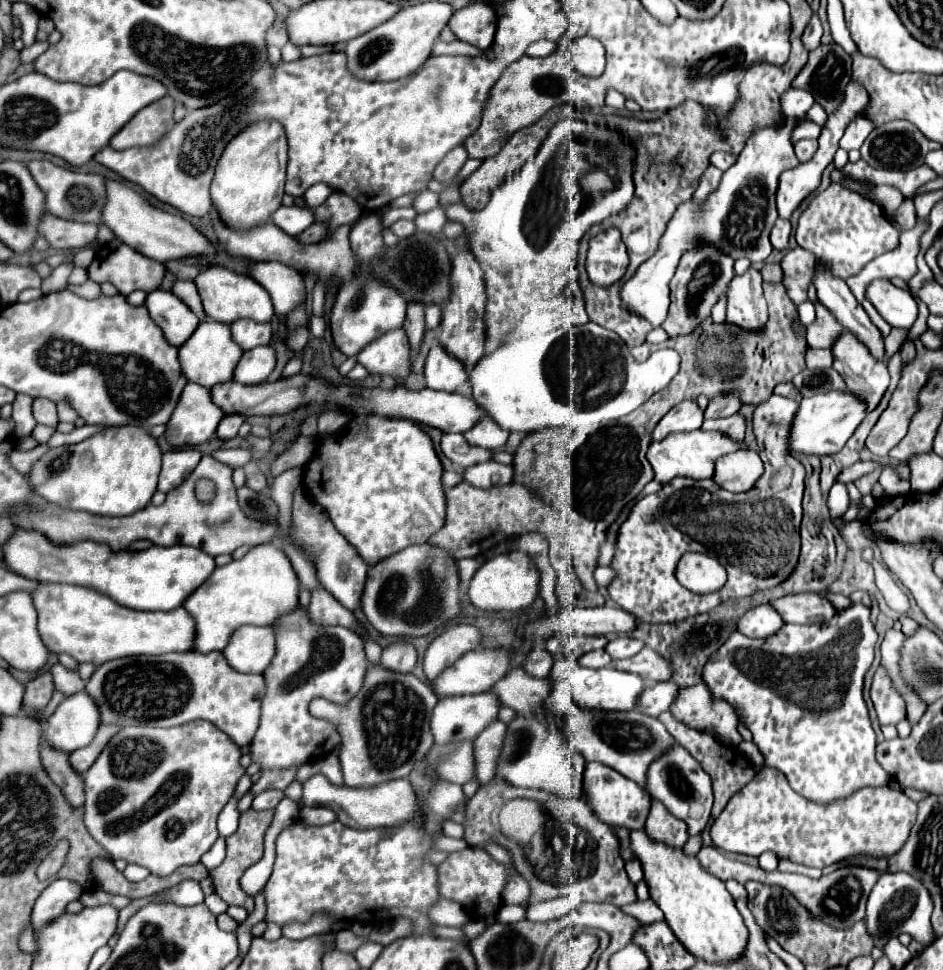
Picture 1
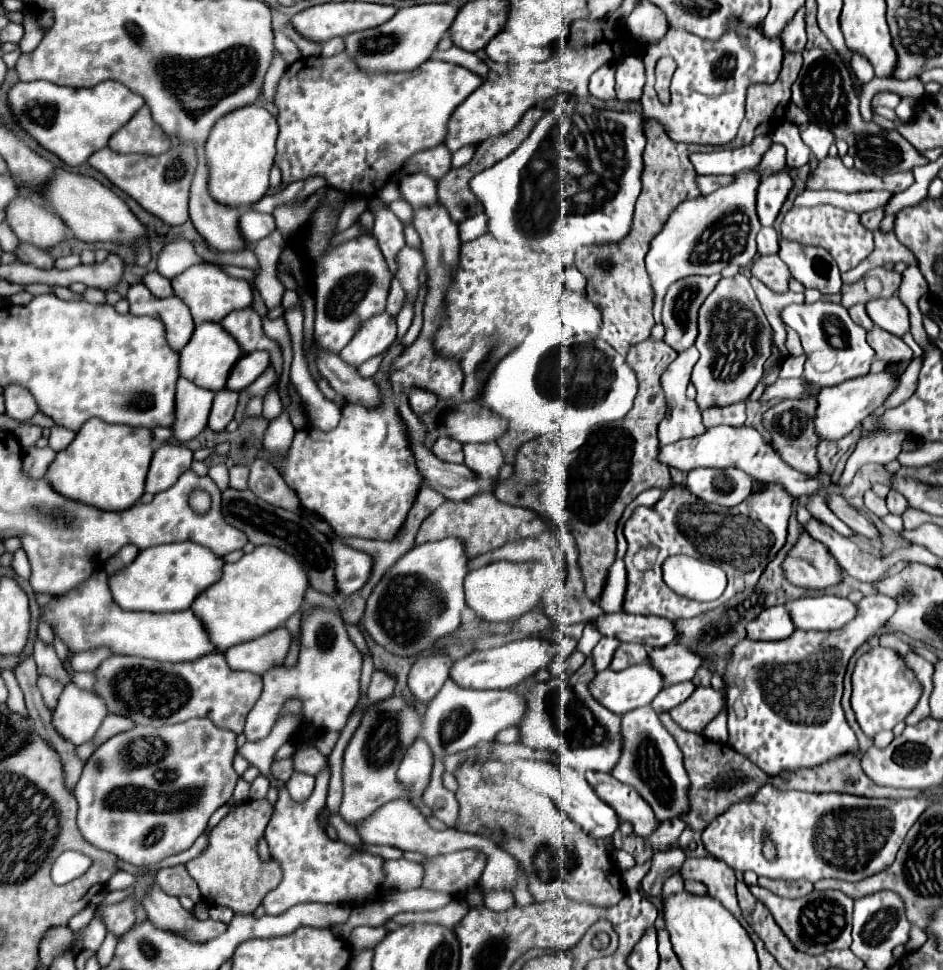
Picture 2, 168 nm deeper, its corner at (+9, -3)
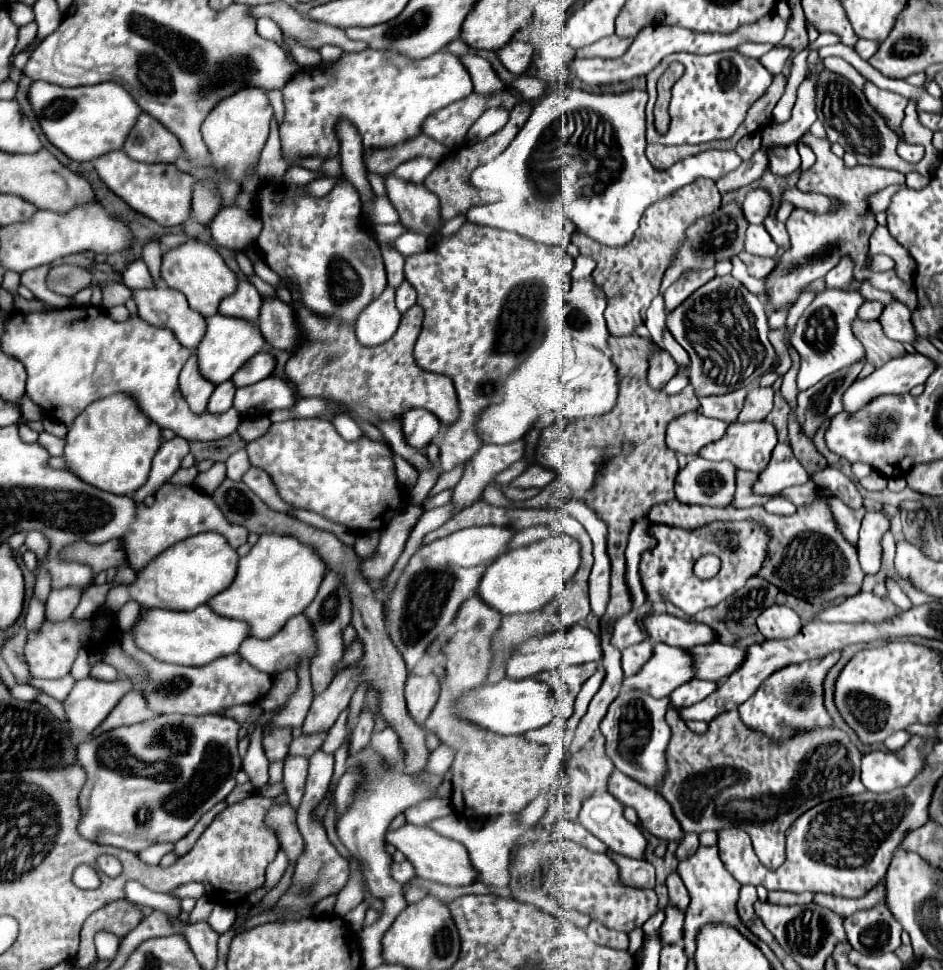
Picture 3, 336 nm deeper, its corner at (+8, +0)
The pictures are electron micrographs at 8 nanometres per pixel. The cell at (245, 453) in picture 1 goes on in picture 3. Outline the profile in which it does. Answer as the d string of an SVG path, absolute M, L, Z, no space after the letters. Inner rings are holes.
M190 467L190 469L178 469L176 475L172 475L170 483L192 483L198 475L198 469L196 467Z

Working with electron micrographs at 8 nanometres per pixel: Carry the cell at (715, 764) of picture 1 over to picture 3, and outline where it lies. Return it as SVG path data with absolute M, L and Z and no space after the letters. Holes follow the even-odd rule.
M668 707L666 711L666 721L672 727L672 739L668 743L668 779L664 779L664 793L662 797L668 799L668 803L672 805L672 813L674 817L680 821L682 831L684 833L702 833L702 831L720 831L724 827L744 827L752 839L754 851L760 857L760 861L768 867L768 869L778 869L780 863L784 863L786 855L784 855L784 831L790 823L794 823L804 811L808 811L810 807L814 807L820 801L828 801L828 799L836 799L836 797L848 797L848 795L856 795L856 793L864 793L866 787L860 781L860 751L856 749L856 745L850 741L850 737L840 731L840 729L824 729L824 731L810 731L808 735L800 735L800 739L792 739L792 743L784 743L784 747L776 747L774 743L768 743L768 739L764 739L764 735L760 735L758 731L752 731L748 727L744 727L744 723L740 723L738 711L726 711L720 713L716 719L710 721L710 727L706 733L698 735L692 733L688 729L688 725L676 715L674 707Z

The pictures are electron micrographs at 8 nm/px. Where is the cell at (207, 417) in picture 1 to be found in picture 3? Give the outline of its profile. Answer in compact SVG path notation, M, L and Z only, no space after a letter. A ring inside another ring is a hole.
M192 355L180 373L180 391L186 399L186 403L190 405L192 413L202 415L206 411L206 405L208 405L208 399L210 399L214 387L216 387L214 383L208 383L204 377L198 375L196 357Z

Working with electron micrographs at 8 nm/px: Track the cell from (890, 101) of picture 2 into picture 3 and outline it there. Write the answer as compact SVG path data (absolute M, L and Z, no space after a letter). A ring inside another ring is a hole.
M866 83L864 87L864 95L868 99L868 103L878 111L882 113L886 119L888 119L888 125L892 129L898 129L902 119L904 119L904 107L906 107L906 99L898 93L892 93L892 91L884 91L884 89L878 89L874 83Z

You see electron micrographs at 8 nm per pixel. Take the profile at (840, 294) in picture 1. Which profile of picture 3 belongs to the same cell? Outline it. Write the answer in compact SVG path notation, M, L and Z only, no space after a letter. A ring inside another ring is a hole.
M770 215L766 221L764 221L764 227L768 229L768 233L772 235L772 239L776 241L778 247L782 249L790 249L790 237L788 237L788 231L786 231L786 225L780 223L778 219L774 219L774 215Z

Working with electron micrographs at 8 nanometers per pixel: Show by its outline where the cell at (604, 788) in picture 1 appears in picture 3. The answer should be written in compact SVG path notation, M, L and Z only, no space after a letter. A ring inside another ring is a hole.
M614 771L608 777L606 789L622 805L636 809L640 817L640 825L654 837L666 841L682 839L680 823L672 815L668 801L662 799L662 795L656 795L656 791L648 791L648 787L640 787L640 783L628 779L626 775L620 775L620 771Z

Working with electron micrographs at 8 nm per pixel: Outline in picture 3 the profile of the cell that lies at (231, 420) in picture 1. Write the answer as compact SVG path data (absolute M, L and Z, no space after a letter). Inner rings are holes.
M224 381L220 383L210 401L208 401L208 413L212 415L220 415L220 413L226 413L230 407L232 407L232 401L234 401L234 393L236 393L236 387L232 381Z

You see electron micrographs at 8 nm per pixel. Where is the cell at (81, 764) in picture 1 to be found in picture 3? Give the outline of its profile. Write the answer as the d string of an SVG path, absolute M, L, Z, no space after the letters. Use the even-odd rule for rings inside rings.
M128 691L118 701L118 705L110 711L110 715L92 731L90 737L102 735L104 731L110 731L114 727L136 725L136 723L142 723L150 717L154 717L154 715L152 715L152 711L148 711L148 707L144 707L144 699L140 699L140 695L136 695L136 691Z

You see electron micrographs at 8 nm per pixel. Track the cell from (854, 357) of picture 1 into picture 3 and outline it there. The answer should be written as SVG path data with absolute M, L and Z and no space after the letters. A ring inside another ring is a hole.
M824 291L814 297L810 307L804 311L804 315L798 319L794 333L790 337L792 345L798 349L802 363L798 371L798 389L804 391L812 385L816 385L826 375L840 371L844 367L850 367L858 361L866 359L864 345L852 331L852 321L856 319L856 311L864 303L860 293L846 293L846 291Z

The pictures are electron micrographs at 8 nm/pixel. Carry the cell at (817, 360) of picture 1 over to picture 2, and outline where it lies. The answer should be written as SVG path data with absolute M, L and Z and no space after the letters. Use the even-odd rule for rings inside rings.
M789 356L779 370L779 378L799 378L803 374L805 356Z

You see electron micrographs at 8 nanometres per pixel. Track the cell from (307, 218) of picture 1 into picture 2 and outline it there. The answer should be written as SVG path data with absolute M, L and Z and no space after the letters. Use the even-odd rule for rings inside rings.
M247 210L239 216L239 234L245 244L255 244L275 230L275 220L271 214L261 214Z

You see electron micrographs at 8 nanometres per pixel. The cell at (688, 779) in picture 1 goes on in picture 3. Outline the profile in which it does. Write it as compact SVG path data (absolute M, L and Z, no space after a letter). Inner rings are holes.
M622 691L600 721L600 731L606 737L606 755L614 767L654 791L660 789L668 771L666 747L672 733L664 719L666 707L668 699L652 699L644 691Z

